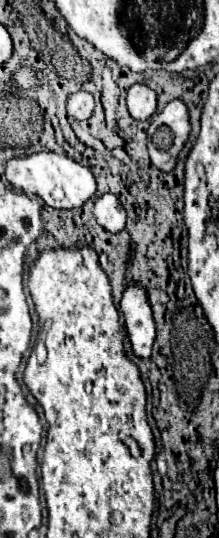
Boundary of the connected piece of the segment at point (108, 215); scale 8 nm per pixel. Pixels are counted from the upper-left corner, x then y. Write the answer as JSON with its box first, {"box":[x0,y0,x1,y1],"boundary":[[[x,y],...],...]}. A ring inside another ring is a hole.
{"box":[94,194,126,234],"boundary":[[[104,194],[94,200],[94,216],[96,216],[98,224],[110,234],[124,230],[126,210],[122,208],[120,200],[114,194]]]}

